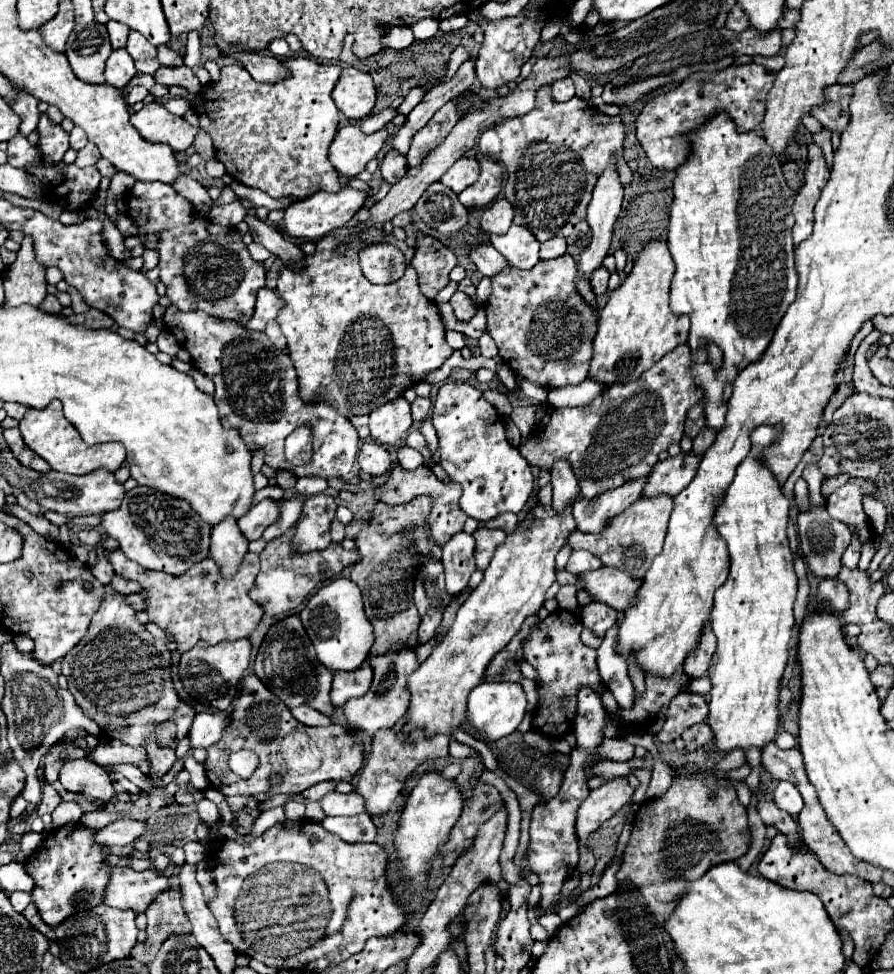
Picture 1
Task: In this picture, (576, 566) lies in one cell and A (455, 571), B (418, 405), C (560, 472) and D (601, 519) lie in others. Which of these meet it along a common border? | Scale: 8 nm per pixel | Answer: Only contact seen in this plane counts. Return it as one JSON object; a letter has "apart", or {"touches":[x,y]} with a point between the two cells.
{"A":"apart","B":"apart","C":"apart","D":"apart"}

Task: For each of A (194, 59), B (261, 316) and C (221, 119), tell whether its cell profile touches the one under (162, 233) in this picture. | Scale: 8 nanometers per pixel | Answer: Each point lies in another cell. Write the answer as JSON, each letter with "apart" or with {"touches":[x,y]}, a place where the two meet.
{"A":"apart","B":{"touches":[254,305]},"C":"apart"}

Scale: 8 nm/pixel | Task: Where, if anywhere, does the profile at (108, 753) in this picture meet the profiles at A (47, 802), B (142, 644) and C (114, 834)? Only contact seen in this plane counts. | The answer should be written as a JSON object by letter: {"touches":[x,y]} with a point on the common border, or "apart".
{"A":"apart","B":{"touches":[135,747]},"C":"apart"}

